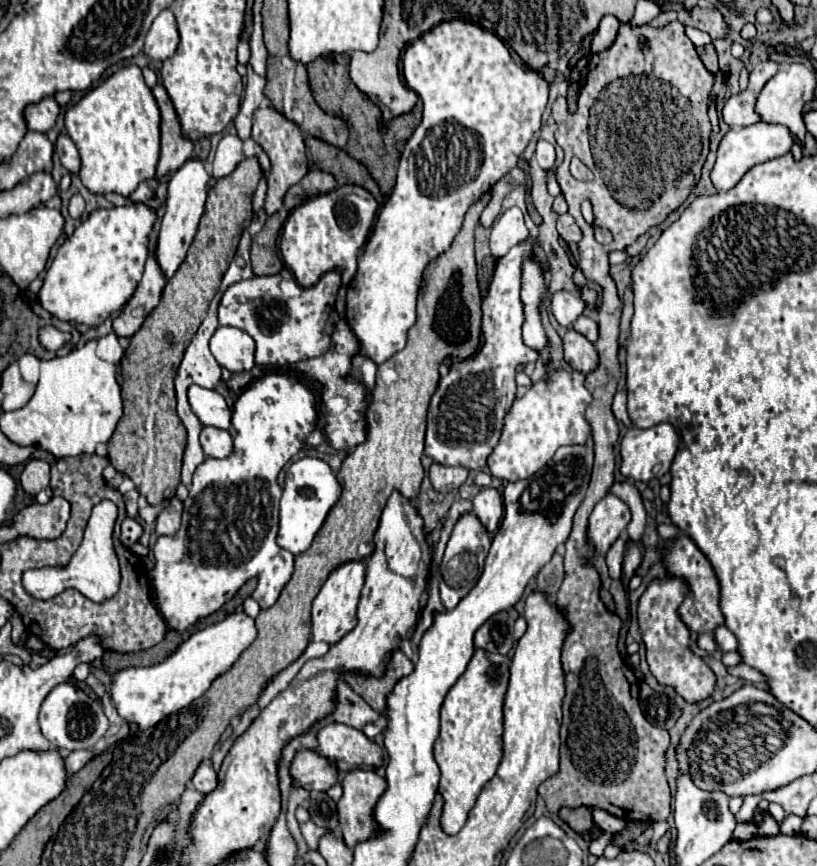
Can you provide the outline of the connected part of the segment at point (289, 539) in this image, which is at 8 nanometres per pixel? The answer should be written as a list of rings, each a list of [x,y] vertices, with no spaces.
[[[302,458],[294,462],[284,480],[282,498],[280,498],[280,530],[278,530],[278,546],[292,554],[302,554],[314,540],[316,532],[324,524],[330,508],[336,504],[340,496],[340,484],[324,460],[318,458]]]

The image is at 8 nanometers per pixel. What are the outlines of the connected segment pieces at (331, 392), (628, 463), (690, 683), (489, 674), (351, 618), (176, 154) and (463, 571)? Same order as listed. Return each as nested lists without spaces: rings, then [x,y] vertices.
[[[342,320],[336,324],[336,330],[332,334],[332,348],[318,358],[302,360],[292,366],[294,372],[306,374],[308,380],[316,382],[320,386],[320,406],[326,410],[324,414],[324,428],[322,434],[328,440],[328,444],[336,450],[352,450],[360,442],[364,442],[364,412],[366,412],[366,402],[364,402],[364,384],[358,382],[346,382],[346,376],[352,374],[352,358],[356,354],[356,336],[350,330],[350,326]]]
[[[658,424],[648,430],[632,426],[620,442],[620,456],[622,456],[620,474],[630,482],[636,480],[650,482],[652,478],[662,478],[670,470],[676,450],[678,450],[678,434],[672,424]]]
[[[666,576],[664,580],[652,580],[638,602],[638,622],[640,622],[644,644],[648,648],[646,660],[656,680],[660,684],[674,686],[684,700],[698,702],[708,698],[714,692],[716,680],[712,670],[704,664],[704,660],[696,656],[688,646],[690,642],[688,628],[678,616],[678,606],[682,604],[686,592],[688,592],[688,586],[680,578]]]
[[[476,650],[470,666],[444,698],[440,710],[440,736],[434,744],[434,758],[440,766],[438,792],[444,798],[440,826],[446,834],[456,834],[468,818],[484,784],[496,774],[502,760],[502,702],[508,686],[510,660],[502,654]]]
[[[352,560],[344,562],[342,566],[334,568],[324,586],[320,588],[314,604],[312,604],[312,636],[316,642],[330,642],[336,644],[342,636],[346,636],[356,626],[356,606],[360,600],[360,590],[364,586],[364,572],[366,562],[364,560]]]
[[[158,84],[154,86],[152,92],[162,114],[162,152],[160,152],[160,164],[156,170],[156,180],[160,180],[166,174],[174,174],[192,156],[196,140],[186,138],[182,134],[182,126],[178,122],[178,116],[174,114],[174,104],[170,102],[166,88]]]
[[[464,512],[458,518],[458,522],[454,524],[454,530],[450,534],[450,540],[446,544],[444,562],[440,564],[440,566],[444,566],[444,570],[440,570],[442,572],[442,580],[439,584],[439,592],[442,604],[446,606],[446,610],[452,610],[472,590],[472,586],[478,582],[491,542],[490,534],[482,526],[482,522],[478,522],[478,516],[474,516],[472,512]]]

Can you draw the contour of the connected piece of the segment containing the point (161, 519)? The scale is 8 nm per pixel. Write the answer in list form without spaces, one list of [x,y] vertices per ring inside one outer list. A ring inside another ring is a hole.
[[[174,496],[170,504],[156,518],[156,534],[160,536],[176,534],[180,528],[180,514],[182,514],[182,500]]]

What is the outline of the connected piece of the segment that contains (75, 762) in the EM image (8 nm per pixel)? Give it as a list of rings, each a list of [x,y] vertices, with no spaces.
[[[74,750],[70,752],[66,758],[64,758],[64,766],[66,766],[66,772],[68,774],[74,774],[78,772],[94,754],[90,750]]]

